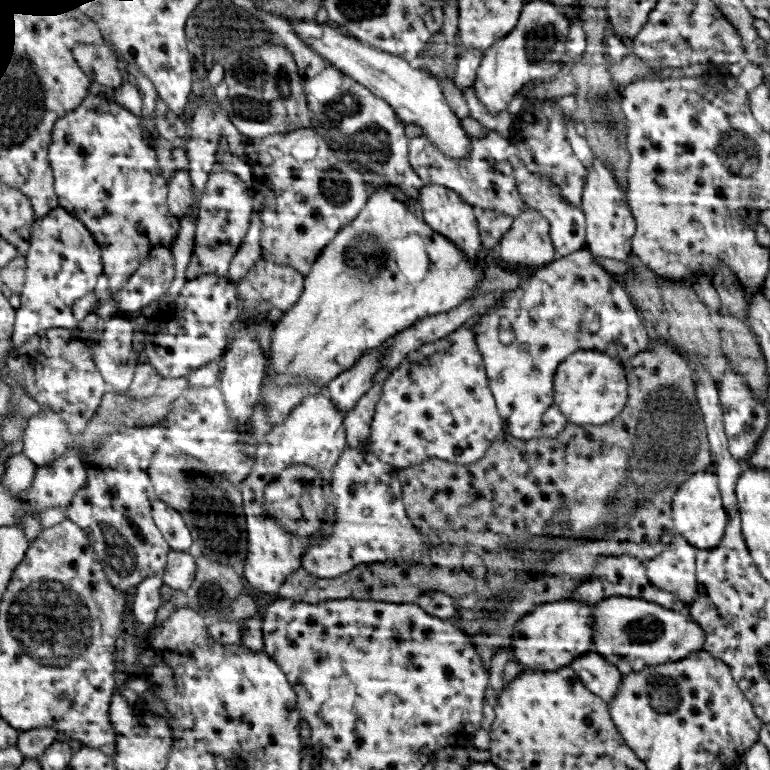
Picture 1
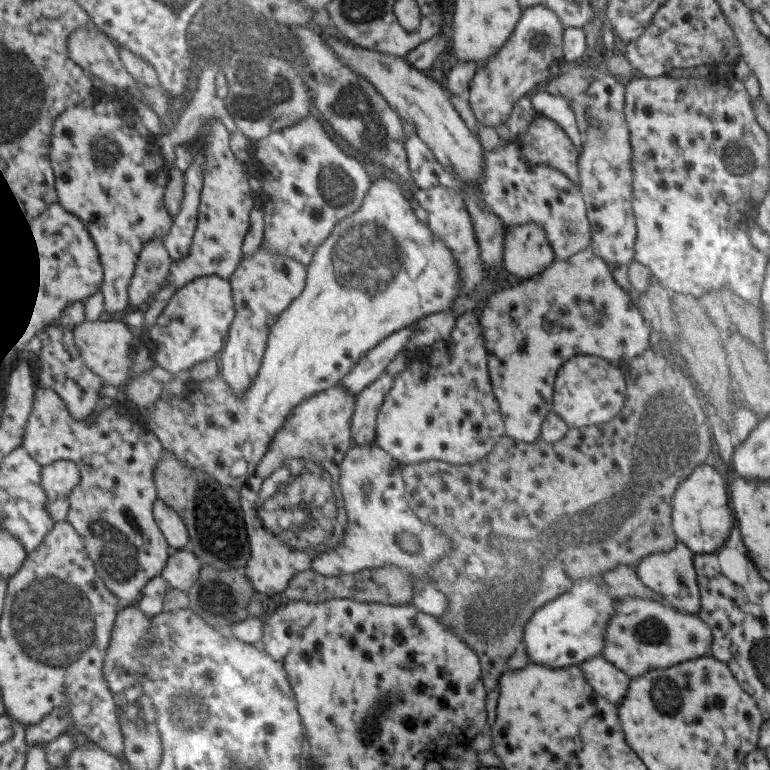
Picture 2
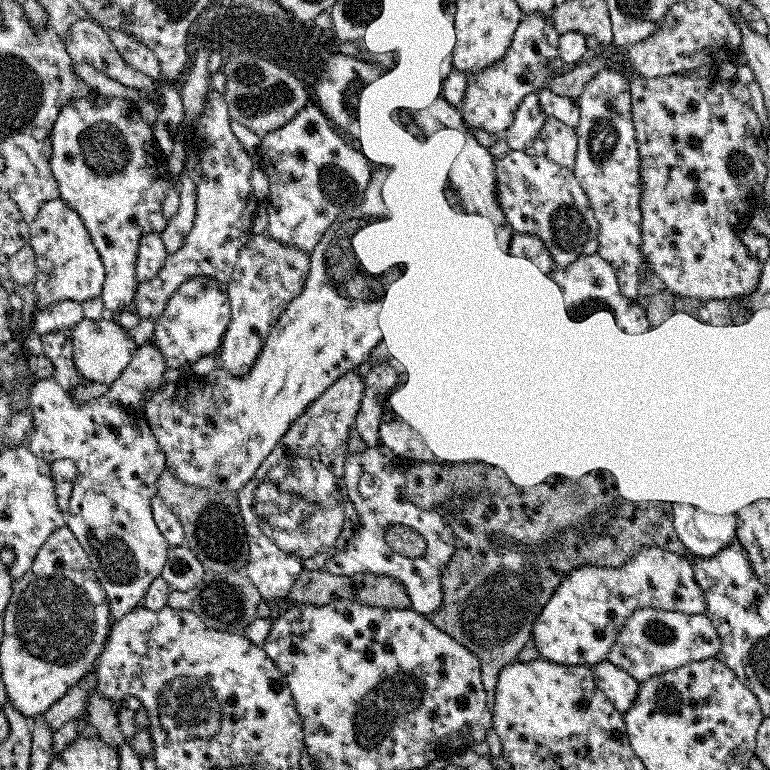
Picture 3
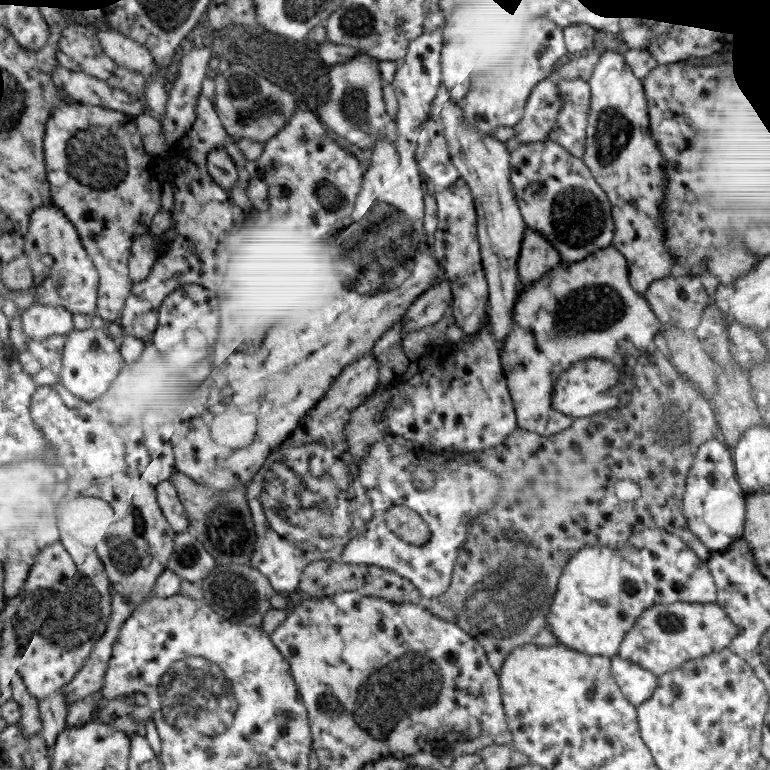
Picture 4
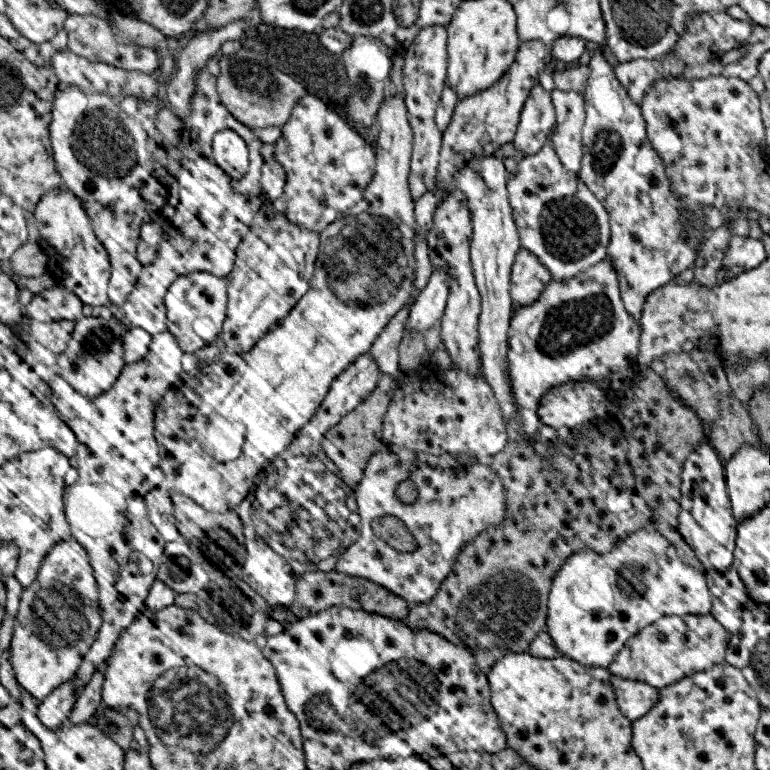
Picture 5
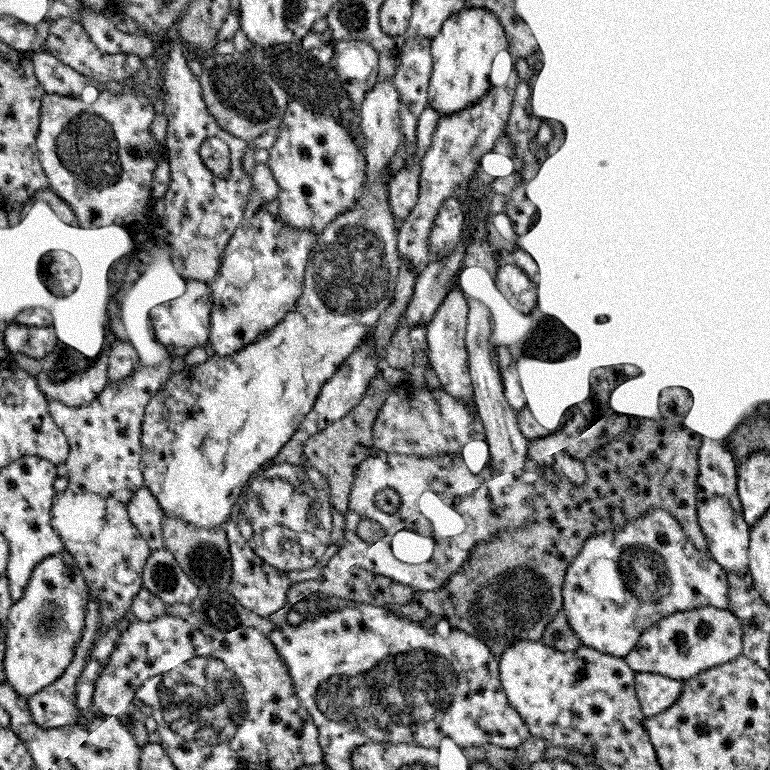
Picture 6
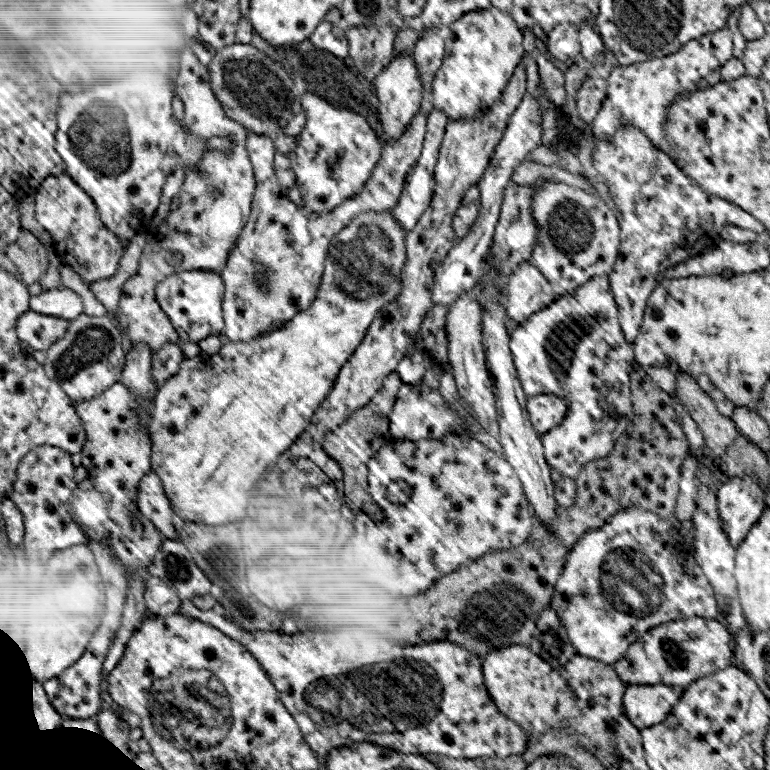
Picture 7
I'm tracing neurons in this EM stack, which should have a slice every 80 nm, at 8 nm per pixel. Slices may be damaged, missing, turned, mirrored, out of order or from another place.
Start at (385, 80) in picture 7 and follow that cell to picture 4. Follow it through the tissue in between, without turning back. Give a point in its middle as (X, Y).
(223, 417)

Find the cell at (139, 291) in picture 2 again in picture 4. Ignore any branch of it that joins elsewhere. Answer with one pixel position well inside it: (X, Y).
(143, 253)

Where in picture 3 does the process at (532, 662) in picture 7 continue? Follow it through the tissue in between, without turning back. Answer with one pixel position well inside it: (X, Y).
(556, 730)

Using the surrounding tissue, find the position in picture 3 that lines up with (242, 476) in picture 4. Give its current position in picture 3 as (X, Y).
(234, 487)

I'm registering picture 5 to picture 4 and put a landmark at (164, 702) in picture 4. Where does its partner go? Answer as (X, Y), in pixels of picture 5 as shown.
(156, 713)

